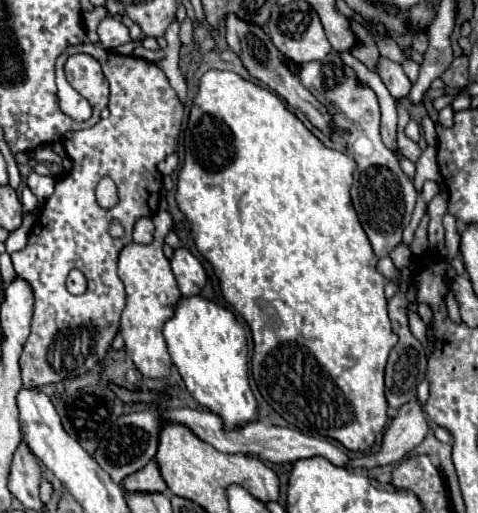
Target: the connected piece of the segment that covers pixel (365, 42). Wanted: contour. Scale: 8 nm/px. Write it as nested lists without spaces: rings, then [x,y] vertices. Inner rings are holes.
[[[351,22],[351,28],[355,30],[357,38],[359,38],[359,46],[355,46],[355,50],[351,50],[351,54],[355,58],[359,58],[369,70],[375,70],[375,58],[379,58],[379,50],[375,46],[375,40],[371,38],[371,34],[357,22]]]

